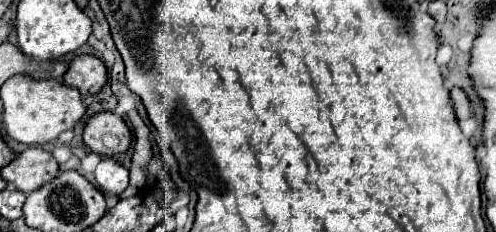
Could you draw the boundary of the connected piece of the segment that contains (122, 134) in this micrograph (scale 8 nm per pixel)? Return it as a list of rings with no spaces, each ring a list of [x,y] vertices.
[[[109,111],[93,115],[83,131],[83,141],[85,145],[105,157],[113,157],[119,153],[125,153],[131,145],[131,131],[127,123]]]

